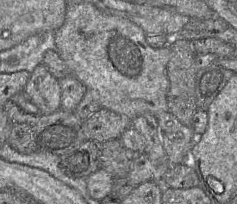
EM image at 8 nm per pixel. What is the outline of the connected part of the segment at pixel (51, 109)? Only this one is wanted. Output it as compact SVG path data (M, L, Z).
M41 63L31 73L24 94L38 108L41 115L52 114L61 108L61 88L56 79Z

